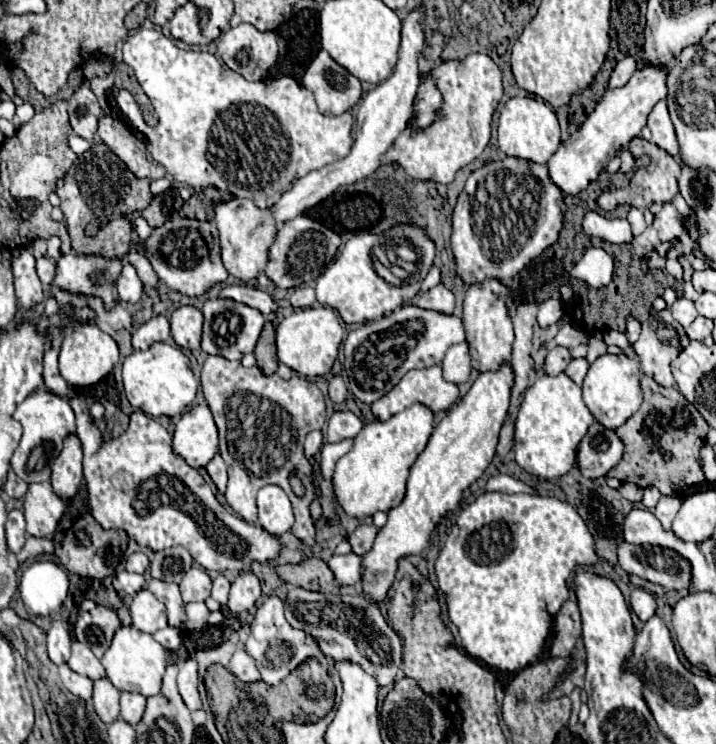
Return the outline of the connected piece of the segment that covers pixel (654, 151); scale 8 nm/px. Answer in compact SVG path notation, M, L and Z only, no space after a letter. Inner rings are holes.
M634 138L628 146L634 158L644 154L650 156L650 164L636 170L628 184L628 202L636 208L646 208L654 202L672 202L678 194L678 162L674 162L674 158L668 152L642 138Z

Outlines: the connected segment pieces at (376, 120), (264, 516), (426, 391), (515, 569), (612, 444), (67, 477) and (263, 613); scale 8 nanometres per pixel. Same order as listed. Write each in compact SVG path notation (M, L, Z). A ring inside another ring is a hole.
M416 6L406 18L402 20L402 42L398 50L398 64L388 80L378 84L360 104L358 116L356 116L356 138L350 154L338 162L332 162L316 172L310 172L308 176L296 180L292 190L284 192L282 198L274 204L274 216L276 222L294 220L302 212L314 208L322 200L326 200L330 194L334 194L340 186L356 184L360 180L370 178L378 168L382 168L382 156L390 150L390 144L398 138L398 134L406 128L410 116L412 116L412 102L416 96L416 88L420 84L420 70L418 70L418 58L422 56L426 48L426 8Z
M270 484L258 492L258 524L274 536L286 534L292 528L292 504L282 488Z
M432 366L432 368L426 368L426 370L410 370L386 396L382 396L380 400L376 400L370 408L372 408L372 414L376 420L382 420L386 422L390 416L402 412L404 408L412 406L412 404L424 404L426 408L430 408L434 414L438 412L444 412L448 408L452 408L458 400L458 386L456 384L450 384L442 378L442 370L440 366Z
M484 492L456 518L434 570L438 588L446 596L450 622L460 630L464 650L500 672L520 672L542 654L558 608L570 598L570 582L580 566L598 564L594 536L570 504L540 494Z
M594 422L578 446L578 468L586 478L600 478L606 476L622 460L622 454L624 454L624 444L616 436L616 432ZM598 434L606 440L608 444L606 450L594 448L594 438Z
M76 436L64 440L64 450L52 464L52 488L62 500L70 500L82 482L82 446Z
M270 596L262 602L258 608L254 622L250 624L250 636L246 642L246 652L256 660L258 670L262 674L262 680L266 684L278 684L282 678L286 678L300 662L314 656L318 652L318 642L310 636L306 636L302 630L292 628L284 618L284 602L276 596Z

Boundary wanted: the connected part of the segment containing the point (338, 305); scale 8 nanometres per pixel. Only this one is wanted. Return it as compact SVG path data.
M356 232L344 248L339 250L334 259L324 267L322 273L316 279L315 294L316 300L324 306L330 306L338 310L344 322L368 322L378 320L386 312L392 312L394 308L402 306L404 302L412 300L420 292L420 284L406 284L406 286L390 286L384 282L376 272L370 258L372 246L378 244L378 236L370 232Z

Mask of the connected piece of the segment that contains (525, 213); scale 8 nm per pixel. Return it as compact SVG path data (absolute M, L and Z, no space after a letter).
M504 158L500 162L490 162L470 174L466 186L454 208L454 230L450 238L456 272L464 284L482 284L482 280L510 280L516 276L532 258L540 256L550 244L558 240L564 216L564 196L548 180L548 168L526 162L520 158Z

